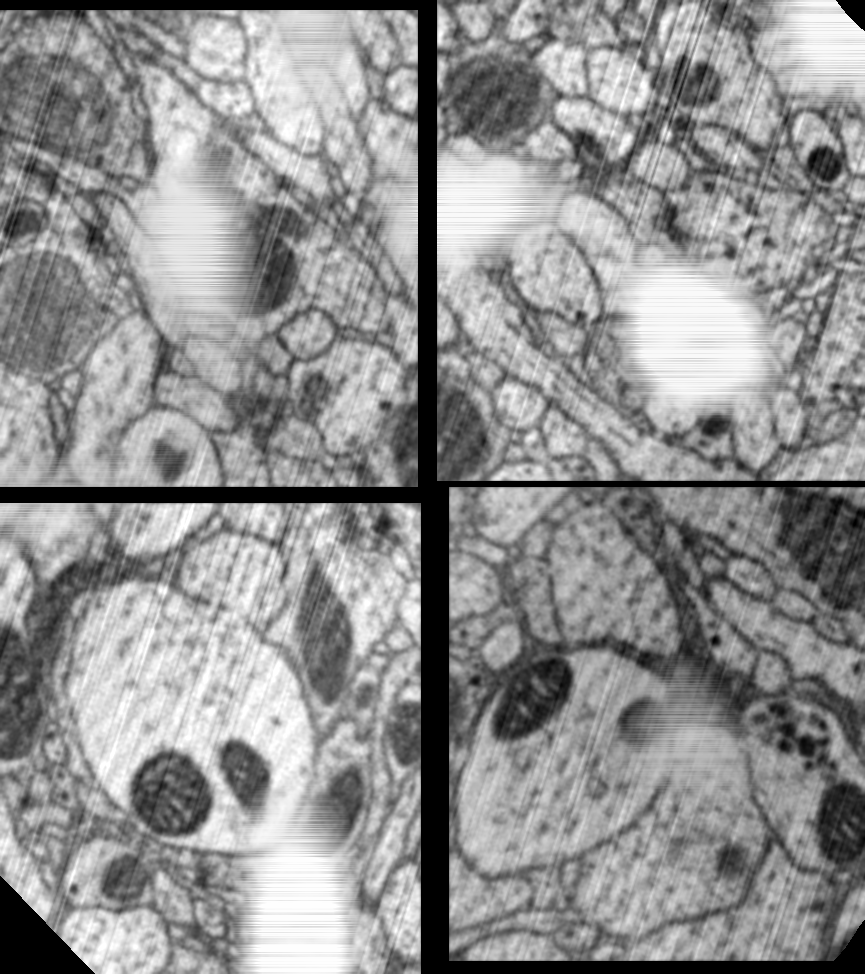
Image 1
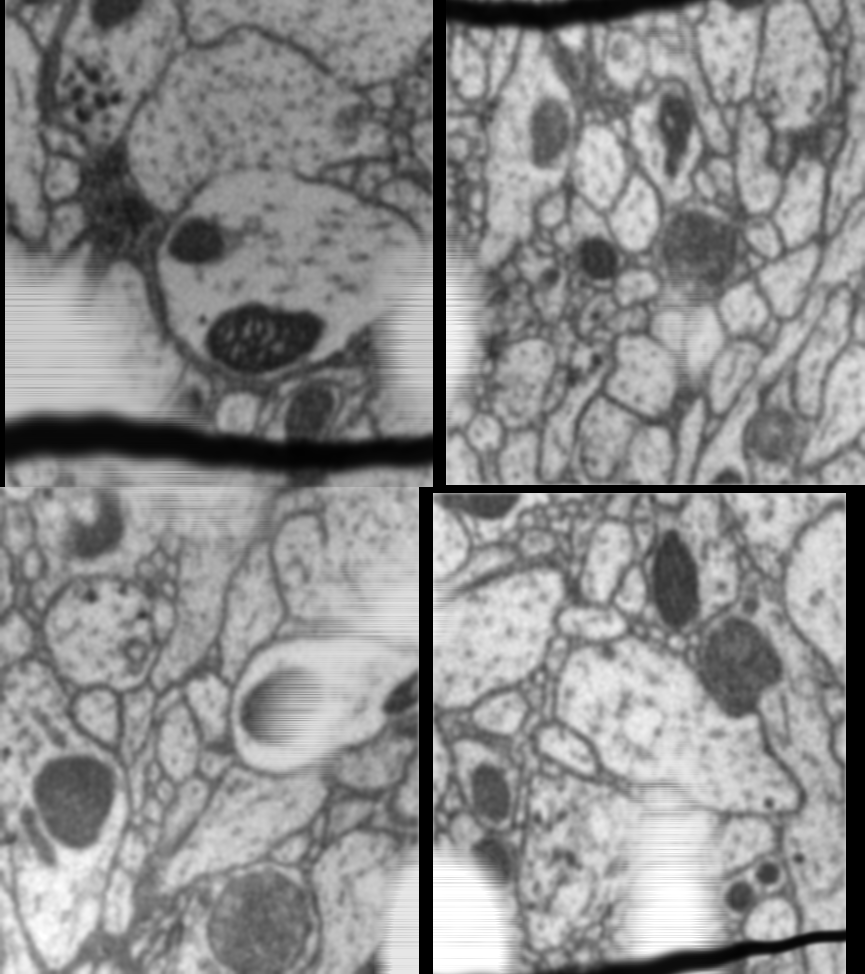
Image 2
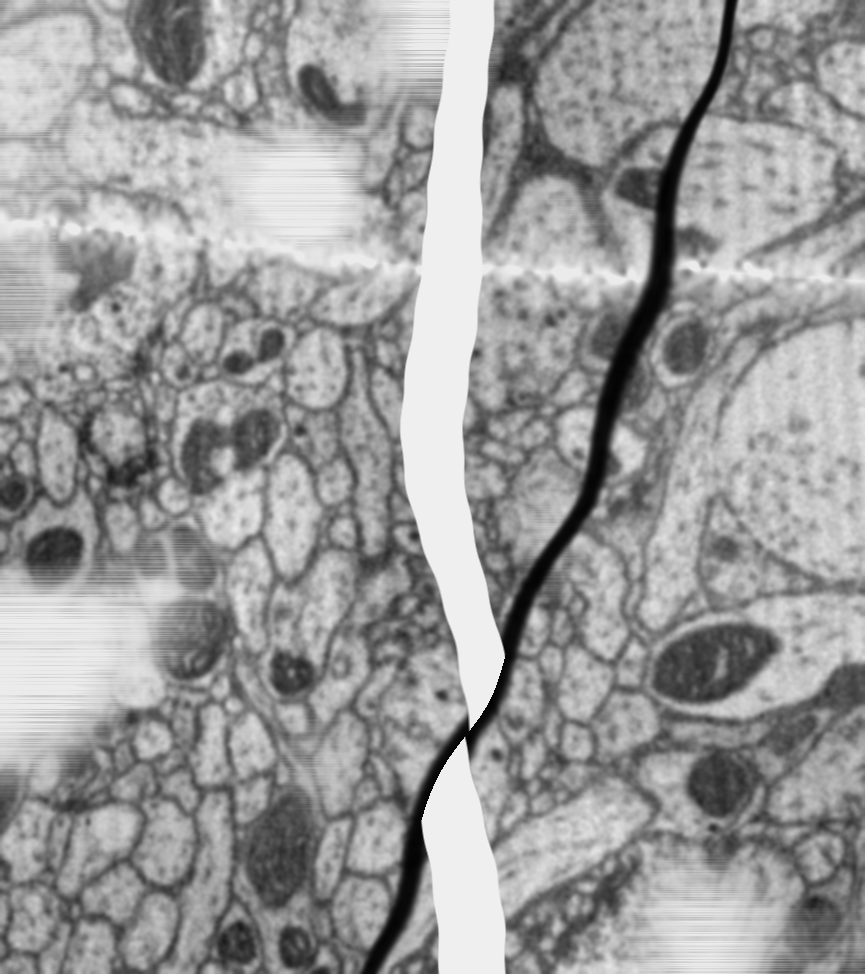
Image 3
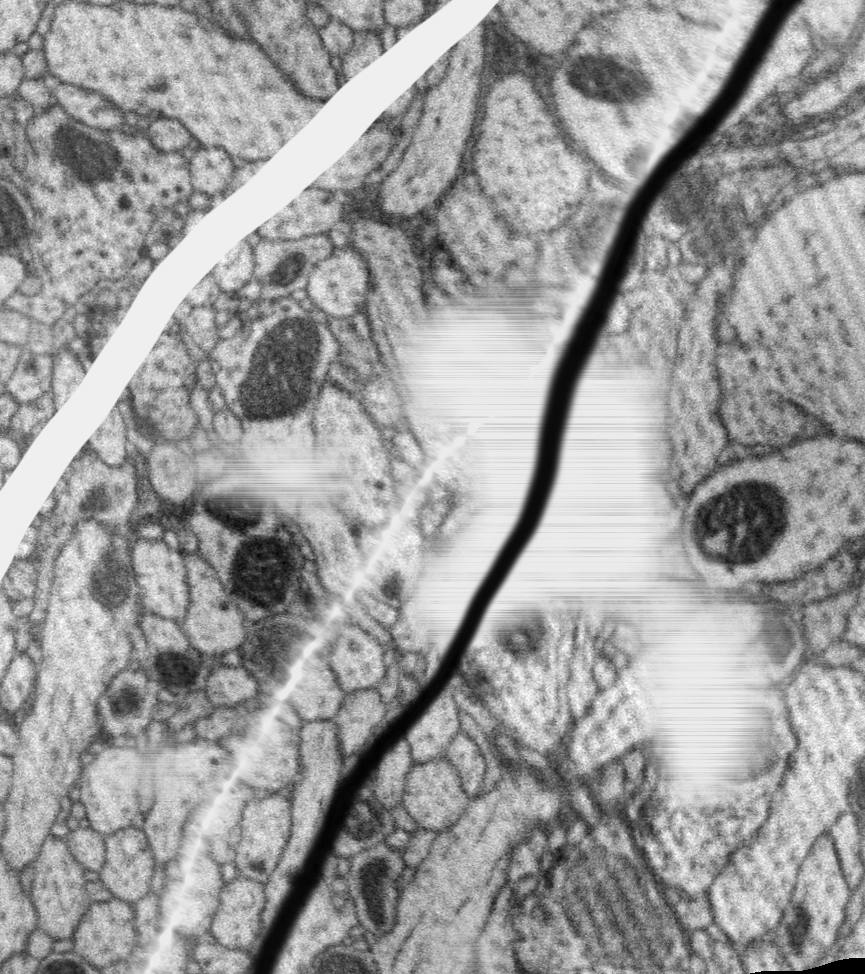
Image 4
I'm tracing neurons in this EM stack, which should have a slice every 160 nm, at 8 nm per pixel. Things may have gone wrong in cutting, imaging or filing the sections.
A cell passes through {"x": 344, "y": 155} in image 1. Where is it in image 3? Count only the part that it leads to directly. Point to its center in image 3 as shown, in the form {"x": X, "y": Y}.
{"x": 336, "y": 767}

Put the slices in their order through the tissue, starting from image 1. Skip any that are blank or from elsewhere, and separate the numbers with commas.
1, 2, 4, 3

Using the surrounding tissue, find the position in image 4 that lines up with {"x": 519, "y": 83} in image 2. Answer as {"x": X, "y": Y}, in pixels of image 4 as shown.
{"x": 72, "y": 518}

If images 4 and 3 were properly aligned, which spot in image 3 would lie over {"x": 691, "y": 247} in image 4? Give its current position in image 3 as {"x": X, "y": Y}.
{"x": 682, "y": 388}

